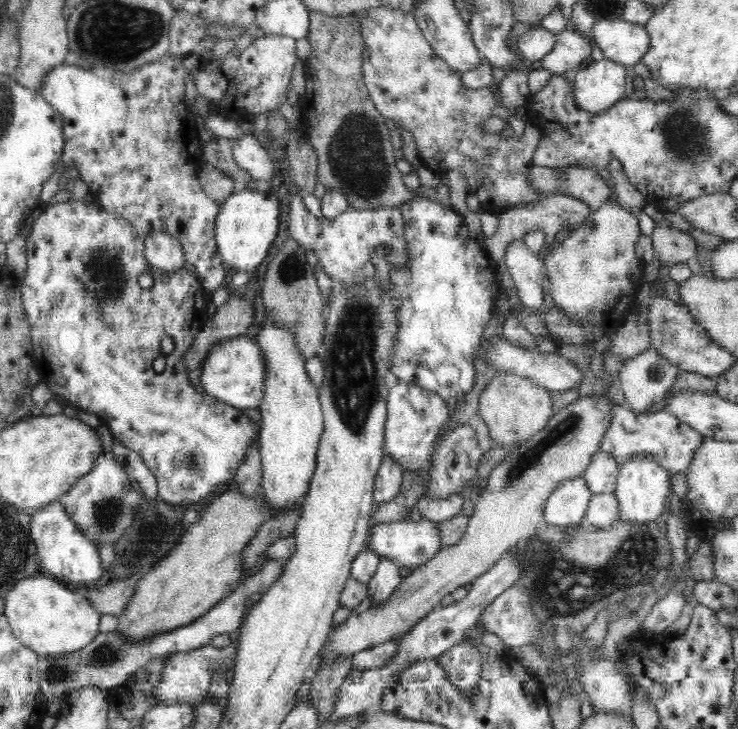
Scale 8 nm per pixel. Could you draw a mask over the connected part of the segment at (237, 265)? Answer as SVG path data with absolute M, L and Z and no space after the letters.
M235 190L221 204L215 220L215 239L218 253L224 264L236 271L254 272L258 264L268 256L272 242L278 241L278 226L280 226L280 198L270 193L270 190Z

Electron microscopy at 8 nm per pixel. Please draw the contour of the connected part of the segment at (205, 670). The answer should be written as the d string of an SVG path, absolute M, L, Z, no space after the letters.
M234 643L223 648L215 648L208 644L189 651L172 654L166 662L165 670L160 674L160 682L154 690L158 704L183 702L196 704L207 694L212 674L224 674L236 665L238 650Z

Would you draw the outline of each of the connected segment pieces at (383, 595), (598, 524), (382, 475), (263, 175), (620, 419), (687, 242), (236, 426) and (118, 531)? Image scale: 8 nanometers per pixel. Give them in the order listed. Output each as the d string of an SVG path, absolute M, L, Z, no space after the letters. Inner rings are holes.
M381 558L378 569L367 584L372 606L386 603L398 589L398 586L401 586L402 580L398 565L390 559Z
M614 492L593 494L583 522L588 529L606 529L615 524L620 517L618 499Z
M384 452L382 464L376 474L374 484L374 502L380 504L391 501L399 496L400 486L404 476L403 468L396 465L393 458Z
M255 134L232 141L232 154L238 166L256 180L270 180L276 174L274 160Z
M616 405L612 408L612 422L602 442L600 450L611 454L618 464L640 456L652 456L664 469L674 473L685 472L690 466L694 452L704 442L704 435L692 429L686 423L678 423L677 418L668 410L653 409L651 412L635 413L627 406Z
M657 224L651 235L654 256L662 266L685 263L696 256L696 241L690 233L683 232L666 224Z
M83 199L57 202L42 207L41 215L35 220L29 220L25 232L27 237L27 266L25 276L21 279L21 295L25 314L30 325L35 368L41 379L54 394L62 396L70 406L78 410L86 409L95 412L102 422L109 423L114 440L120 441L126 448L138 453L154 474L157 480L157 494L160 495L160 498L163 498L166 502L184 504L185 507L189 504L203 504L211 500L214 492L218 490L218 486L233 482L238 467L244 462L246 452L249 452L252 446L256 446L256 440L259 440L261 423L253 422L246 416L243 409L223 404L222 401L206 392L195 392L190 385L188 369L181 366L186 350L192 346L194 338L208 322L212 312L211 299L205 294L202 283L186 269L180 269L179 272L174 272L174 274L165 274L163 271L156 270L145 257L144 236L136 234L132 224L122 216L108 212L95 203L87 203ZM143 273L151 274L154 278L154 283L150 288L142 288L138 285L138 277ZM166 336L170 336L174 342L174 349L169 354L165 354L162 347L160 347L162 338L166 338ZM156 358L166 360L162 372L156 372L152 367Z
M100 450L92 470L82 475L58 500L82 534L100 548L106 544L116 544L122 534L128 534L128 530L134 526L134 518L144 498L112 452Z

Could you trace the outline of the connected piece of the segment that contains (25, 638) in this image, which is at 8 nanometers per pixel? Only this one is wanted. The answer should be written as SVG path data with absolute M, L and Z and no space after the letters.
M32 576L18 582L6 596L4 616L14 636L39 656L55 656L77 652L88 646L98 633L101 614L78 588L62 586L48 576Z

